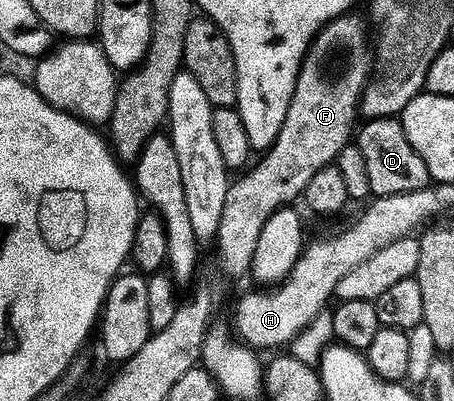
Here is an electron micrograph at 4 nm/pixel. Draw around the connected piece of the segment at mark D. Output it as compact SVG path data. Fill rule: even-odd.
M380 117L367 119L362 128L356 132L358 149L364 153L368 165L368 179L372 182L371 197L412 194L414 191L424 191L431 187L430 171L424 166L424 158L416 154L416 146L408 142L408 134L404 134L401 119L395 117Z

